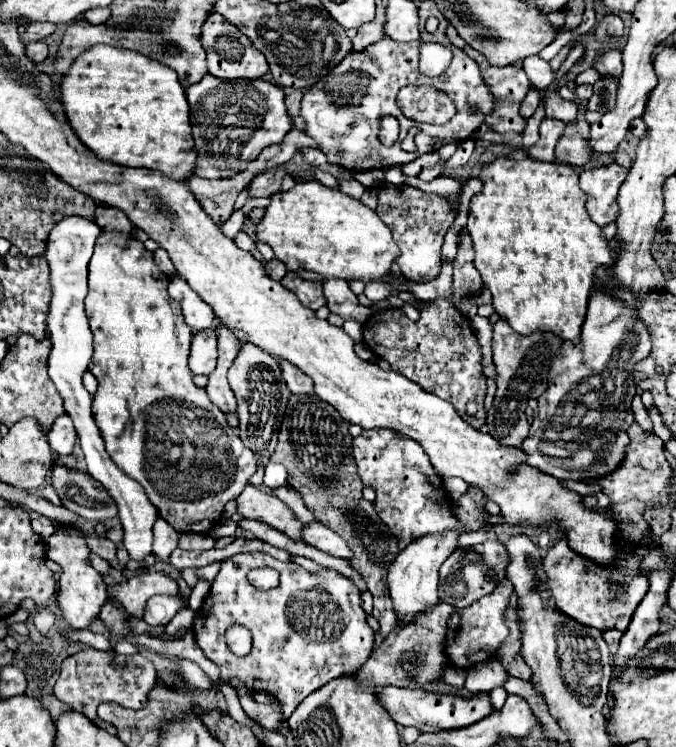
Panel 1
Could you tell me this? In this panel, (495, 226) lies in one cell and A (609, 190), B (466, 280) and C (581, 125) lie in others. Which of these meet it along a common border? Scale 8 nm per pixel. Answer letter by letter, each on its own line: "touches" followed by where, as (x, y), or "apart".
A: touches (585, 203)
B: touches (472, 258)
C: touches (567, 164)

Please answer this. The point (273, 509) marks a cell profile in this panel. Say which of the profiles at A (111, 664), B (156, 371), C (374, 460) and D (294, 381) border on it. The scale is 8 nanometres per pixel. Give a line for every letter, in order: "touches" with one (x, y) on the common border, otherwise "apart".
A: apart
B: touches (242, 491)
C: apart
D: apart

